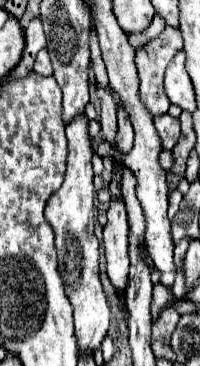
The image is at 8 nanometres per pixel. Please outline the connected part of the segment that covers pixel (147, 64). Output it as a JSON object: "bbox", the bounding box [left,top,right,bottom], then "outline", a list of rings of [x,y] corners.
{"bbox":[136,26,182,116],"outline":[[[166,26],[156,40],[146,48],[136,52],[136,68],[140,78],[140,100],[152,116],[162,116],[168,112],[170,100],[164,94],[164,70],[174,54],[182,50],[182,32],[180,28]]]}

